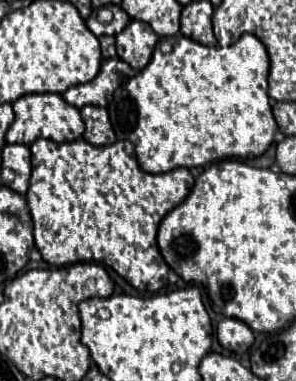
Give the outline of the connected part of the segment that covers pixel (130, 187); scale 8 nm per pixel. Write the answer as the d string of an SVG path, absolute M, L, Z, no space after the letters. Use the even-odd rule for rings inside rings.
M37 139L31 145L31 181L27 191L27 205L33 217L35 245L43 259L51 265L69 265L81 261L95 261L115 269L141 293L157 293L167 283L169 267L165 265L157 247L157 227L161 219L177 207L193 187L193 175L179 167L169 173L151 175L137 165L135 147L131 141L117 141L107 147L89 145L85 139L55 143Z

